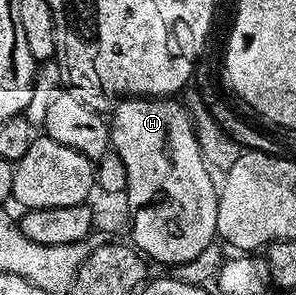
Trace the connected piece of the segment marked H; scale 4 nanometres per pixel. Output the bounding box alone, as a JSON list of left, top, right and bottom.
[109,97,219,263]

